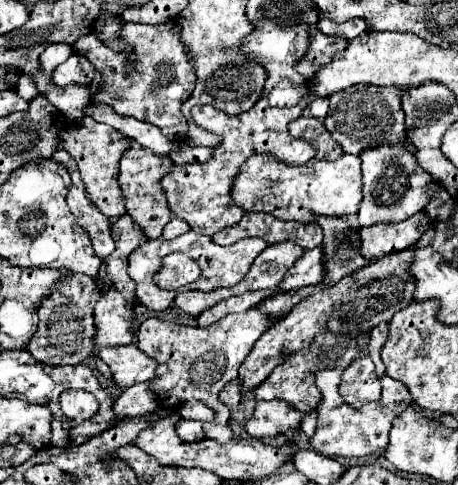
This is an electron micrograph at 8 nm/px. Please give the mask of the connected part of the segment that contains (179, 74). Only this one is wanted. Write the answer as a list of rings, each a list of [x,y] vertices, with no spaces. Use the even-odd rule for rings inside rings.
[[[169,20],[167,24],[157,24],[157,26],[149,26],[149,24],[135,24],[135,22],[123,22],[121,24],[121,32],[119,32],[119,42],[129,44],[133,50],[133,54],[137,54],[137,70],[133,74],[125,74],[125,60],[133,60],[129,58],[129,52],[115,52],[111,50],[103,40],[97,38],[97,32],[89,32],[87,36],[81,36],[75,40],[73,48],[79,50],[93,66],[95,66],[95,78],[89,84],[89,92],[91,92],[91,104],[105,104],[109,108],[113,108],[117,114],[121,116],[131,116],[149,124],[155,124],[165,138],[169,138],[171,142],[179,142],[185,138],[187,134],[187,120],[181,114],[181,104],[189,98],[189,94],[193,92],[195,86],[195,74],[193,74],[193,66],[189,66],[185,52],[181,50],[181,40],[177,34],[177,22]]]

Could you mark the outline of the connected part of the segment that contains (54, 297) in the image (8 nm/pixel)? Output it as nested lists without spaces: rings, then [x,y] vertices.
[[[73,274],[63,278],[57,284],[57,290],[41,304],[39,308],[39,328],[35,336],[29,340],[25,350],[35,356],[37,362],[43,364],[69,364],[69,330],[95,330],[93,324],[93,304],[101,298],[101,290],[97,290],[97,280],[85,278],[85,274]]]

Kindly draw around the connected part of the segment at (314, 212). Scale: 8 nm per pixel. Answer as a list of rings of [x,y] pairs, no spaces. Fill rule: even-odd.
[[[345,154],[335,162],[311,158],[305,166],[285,166],[269,156],[253,156],[245,162],[241,174],[233,182],[233,198],[247,212],[267,212],[281,220],[311,222],[315,216],[353,216],[363,200],[361,196],[361,160],[359,156]]]

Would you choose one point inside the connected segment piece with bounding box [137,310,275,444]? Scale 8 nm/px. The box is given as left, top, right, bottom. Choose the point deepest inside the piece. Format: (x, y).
(194, 362)

